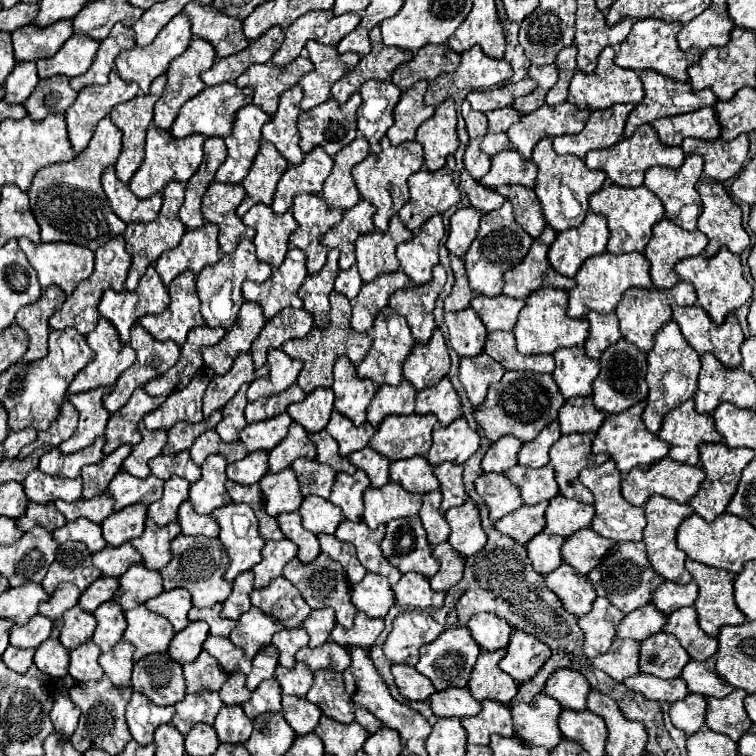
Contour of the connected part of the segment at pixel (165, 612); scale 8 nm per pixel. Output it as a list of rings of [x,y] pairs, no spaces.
[[[172,589],[172,591],[164,591],[162,595],[156,595],[152,599],[148,599],[144,603],[146,609],[150,609],[152,613],[158,613],[162,617],[166,617],[176,631],[182,631],[188,625],[188,611],[192,609],[192,601],[188,591],[184,589]]]

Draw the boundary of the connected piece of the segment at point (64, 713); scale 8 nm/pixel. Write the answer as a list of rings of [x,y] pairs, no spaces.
[[[56,693],[54,707],[50,711],[50,719],[54,723],[54,731],[60,733],[66,739],[72,737],[72,733],[74,733],[74,729],[78,725],[78,717],[80,717],[80,709],[70,701],[70,697]]]

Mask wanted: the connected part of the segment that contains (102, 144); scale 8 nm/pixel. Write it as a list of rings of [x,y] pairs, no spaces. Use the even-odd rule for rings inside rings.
[[[104,117],[90,139],[90,145],[80,155],[76,155],[68,163],[50,165],[36,173],[32,187],[28,189],[28,197],[30,209],[40,225],[44,243],[70,241],[96,251],[100,245],[124,233],[126,225],[120,223],[120,219],[112,213],[110,203],[100,185],[102,171],[116,163],[120,151],[122,133],[118,127],[112,125],[110,117]]]

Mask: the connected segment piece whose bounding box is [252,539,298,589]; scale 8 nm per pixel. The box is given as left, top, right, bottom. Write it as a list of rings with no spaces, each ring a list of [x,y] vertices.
[[[282,539],[282,541],[268,541],[262,549],[262,561],[252,569],[256,579],[254,579],[254,587],[256,589],[262,589],[266,587],[272,579],[280,577],[282,575],[282,569],[288,561],[294,559],[298,547],[288,541],[288,539]]]

